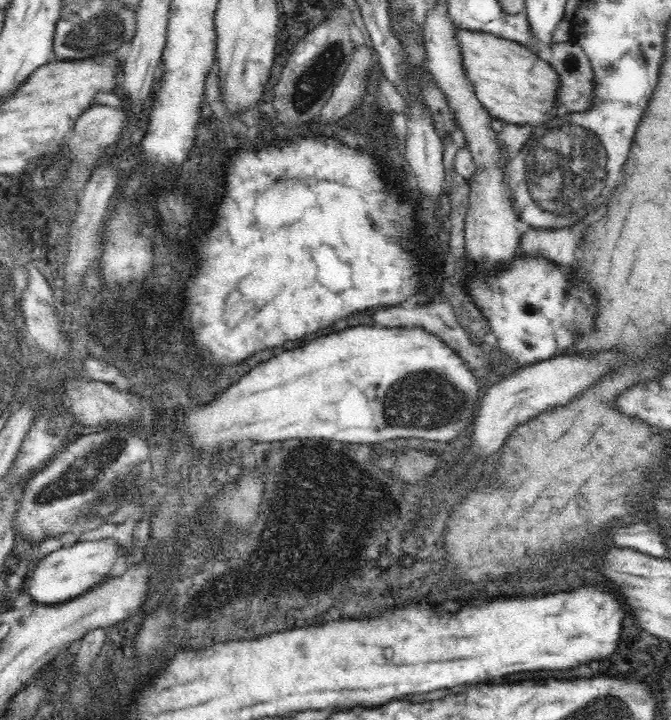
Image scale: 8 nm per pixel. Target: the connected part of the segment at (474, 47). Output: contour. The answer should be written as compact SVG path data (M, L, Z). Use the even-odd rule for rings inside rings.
M456 29L455 34L457 34L455 39L460 45L460 53L462 53L465 75L470 81L477 99L494 119L500 119L504 123L528 124L536 128L542 127L546 121L556 118L558 114L564 112L561 104L557 102L559 87L557 72L554 72L549 61L542 60L530 47L523 46L519 41L508 40L487 32Z

